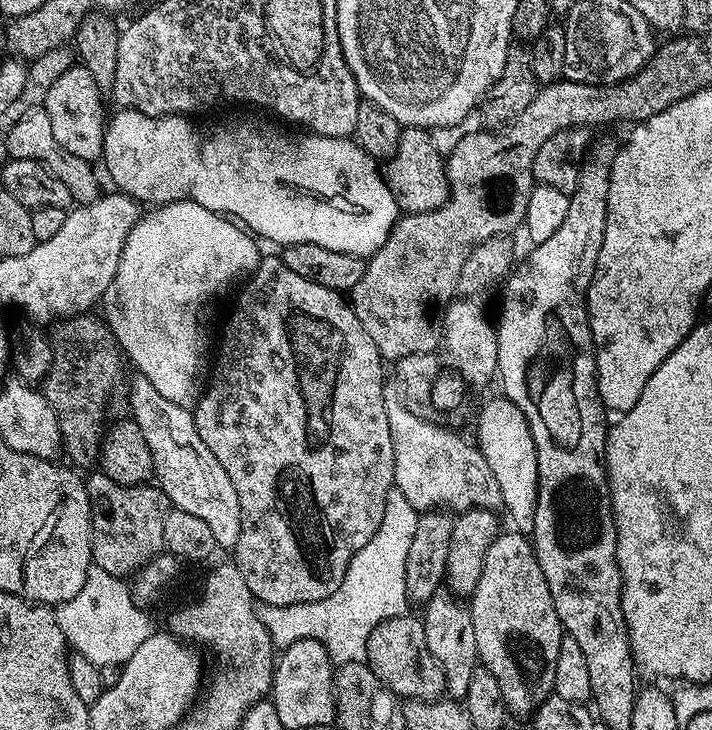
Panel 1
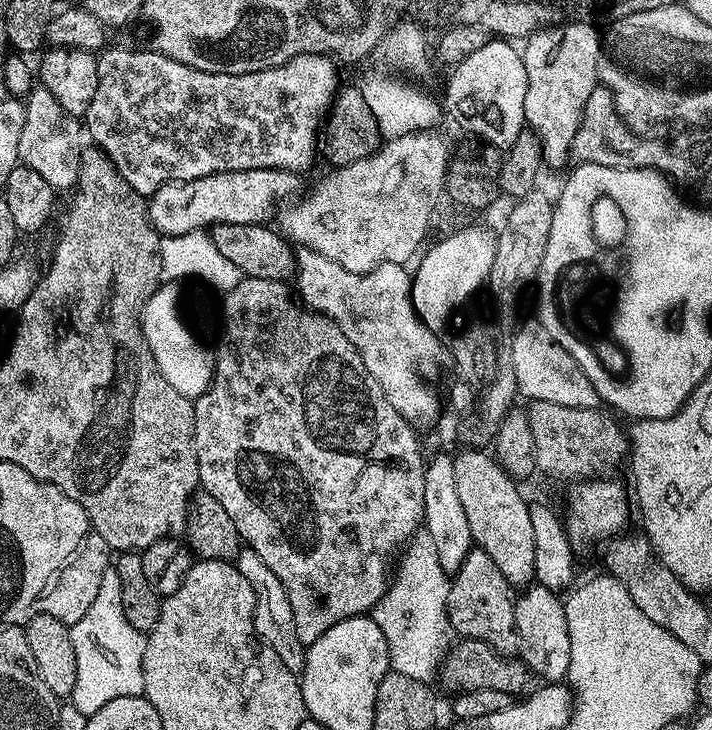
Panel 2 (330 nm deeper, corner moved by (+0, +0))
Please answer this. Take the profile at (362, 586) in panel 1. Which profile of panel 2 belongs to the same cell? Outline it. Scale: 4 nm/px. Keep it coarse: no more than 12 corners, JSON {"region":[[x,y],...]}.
{"region":[[434,538],[408,541],[370,615],[391,671],[428,682],[454,643]]}

